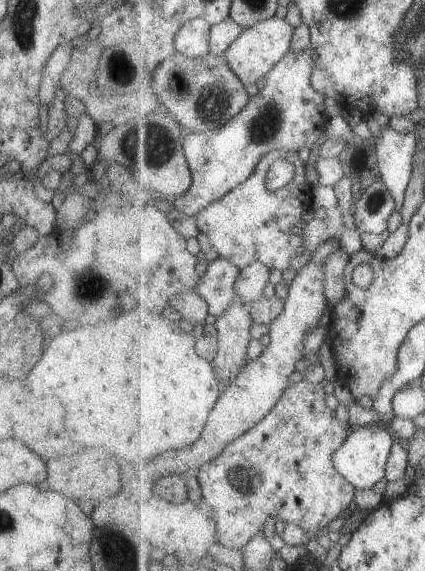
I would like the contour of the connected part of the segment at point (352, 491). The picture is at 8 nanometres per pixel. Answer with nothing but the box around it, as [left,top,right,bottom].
[198,379,359,551]

